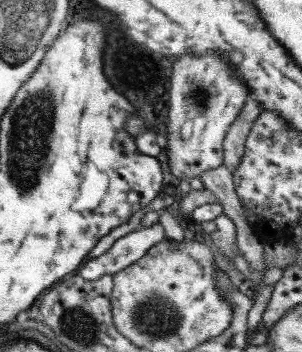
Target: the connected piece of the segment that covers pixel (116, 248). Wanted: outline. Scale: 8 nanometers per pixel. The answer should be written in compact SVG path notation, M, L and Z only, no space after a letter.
M157 223L151 228L141 228L117 239L101 256L88 260L79 270L86 280L101 279L105 274L115 275L144 258L151 248L167 240L165 228Z

